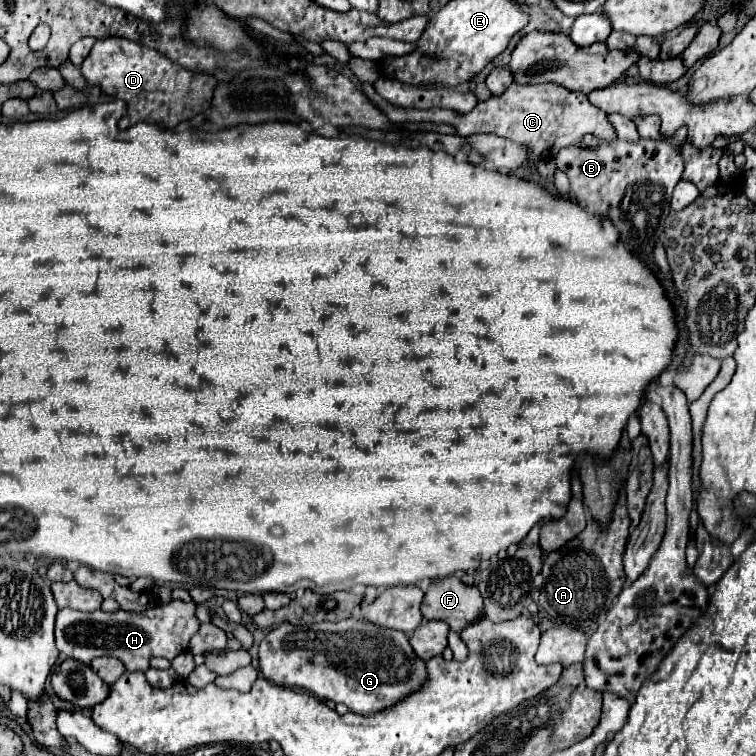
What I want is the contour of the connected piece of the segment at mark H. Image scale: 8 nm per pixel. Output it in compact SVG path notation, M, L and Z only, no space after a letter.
M172 601L168 605L160 605L142 613L130 613L130 611L116 611L116 613L104 613L102 609L94 611L94 613L82 613L76 609L60 609L56 615L56 647L60 653L64 653L66 657L78 659L82 663L90 663L96 657L108 655L108 657L116 657L120 659L128 671L140 671L146 673L146 669L150 669L150 659L152 657L164 657L164 659L174 659L176 655L184 653L188 649L188 643L192 639L192 635L200 629L200 621L196 617L196 603L184 603L184 601Z

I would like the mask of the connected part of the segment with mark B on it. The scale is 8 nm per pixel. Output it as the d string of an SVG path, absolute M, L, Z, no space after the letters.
M680 129L674 137L666 137L666 143L642 139L640 143L628 143L628 141L602 141L592 135L582 139L584 147L566 147L556 155L556 165L560 171L564 171L570 179L574 201L582 205L586 211L590 211L594 217L608 219L620 233L620 241L626 243L626 247L638 257L638 259L650 259L654 253L654 247L664 233L664 221L670 213L670 197L674 185L682 179L682 157L680 149L686 139L686 129Z

